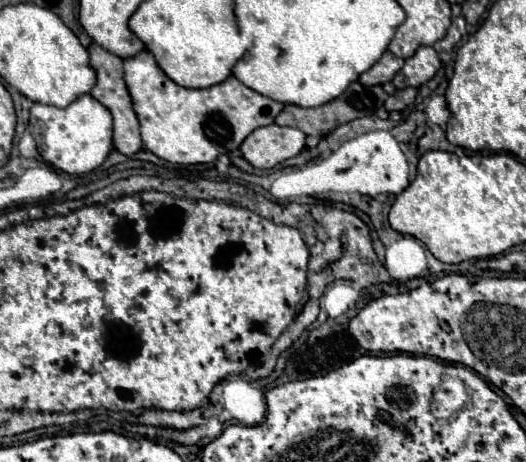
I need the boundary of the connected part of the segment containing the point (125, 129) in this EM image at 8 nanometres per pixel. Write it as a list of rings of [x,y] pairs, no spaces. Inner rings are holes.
[[[90,44],[88,46],[88,54],[90,54],[90,66],[96,72],[96,84],[90,90],[90,96],[96,98],[102,106],[106,106],[114,118],[114,148],[126,156],[132,156],[134,152],[142,150],[142,138],[140,138],[140,128],[138,128],[138,118],[132,110],[132,100],[130,94],[126,90],[126,84],[122,80],[122,58],[118,58],[116,54],[100,48],[98,44]]]

